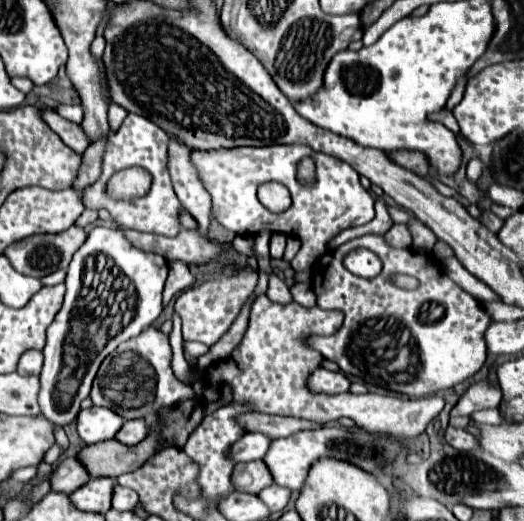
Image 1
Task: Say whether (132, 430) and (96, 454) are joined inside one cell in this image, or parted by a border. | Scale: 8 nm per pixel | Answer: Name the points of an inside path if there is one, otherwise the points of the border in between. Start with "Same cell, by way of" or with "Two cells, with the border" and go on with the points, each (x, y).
Two cells, with the border (115, 438), (124, 445), (134, 446), (138, 445), (138, 443), (141, 443), (147, 437), (147, 434), (149, 434), (150, 430)

